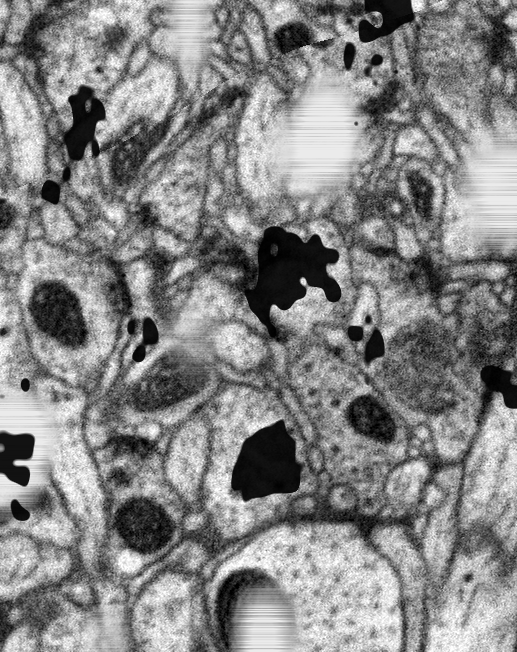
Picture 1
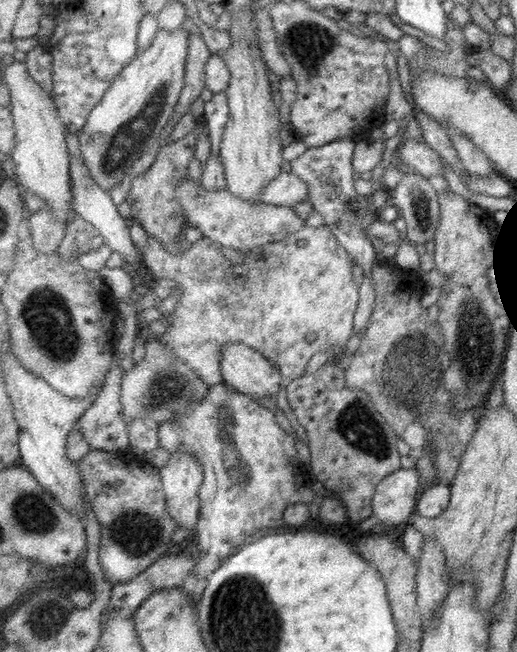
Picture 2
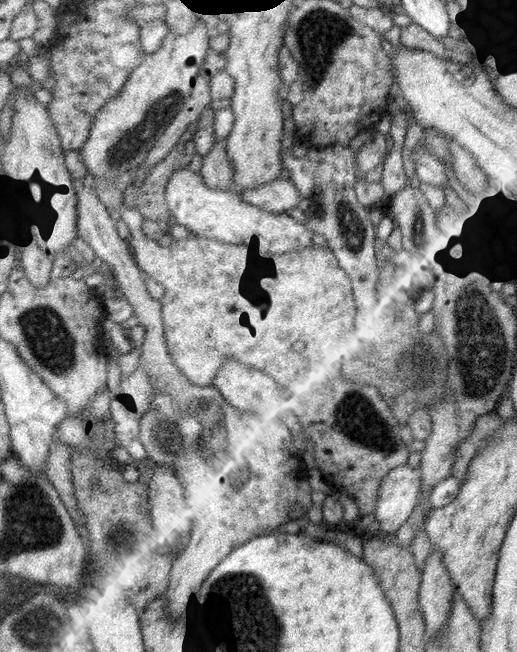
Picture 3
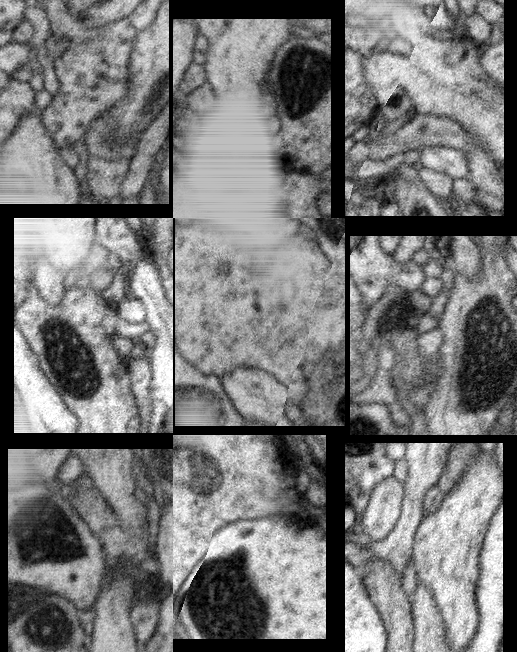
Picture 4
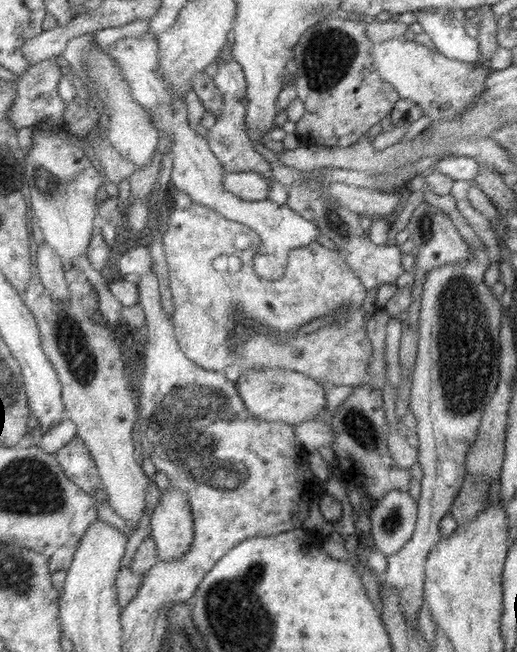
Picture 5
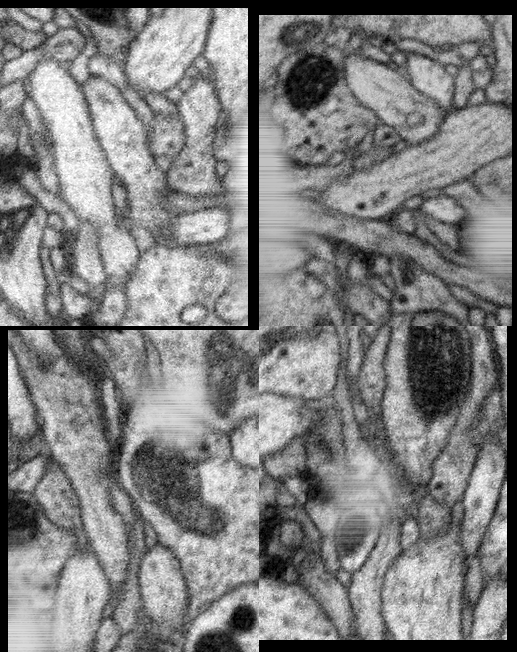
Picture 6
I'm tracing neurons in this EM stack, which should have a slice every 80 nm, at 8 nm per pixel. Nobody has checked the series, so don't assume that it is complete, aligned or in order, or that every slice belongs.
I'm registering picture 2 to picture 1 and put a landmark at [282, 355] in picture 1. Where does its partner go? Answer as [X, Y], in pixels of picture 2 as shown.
[278, 368]

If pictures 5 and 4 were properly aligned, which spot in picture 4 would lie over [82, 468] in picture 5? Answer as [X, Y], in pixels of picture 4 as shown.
[89, 505]

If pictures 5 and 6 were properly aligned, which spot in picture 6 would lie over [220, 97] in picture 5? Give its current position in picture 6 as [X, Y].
[184, 127]

